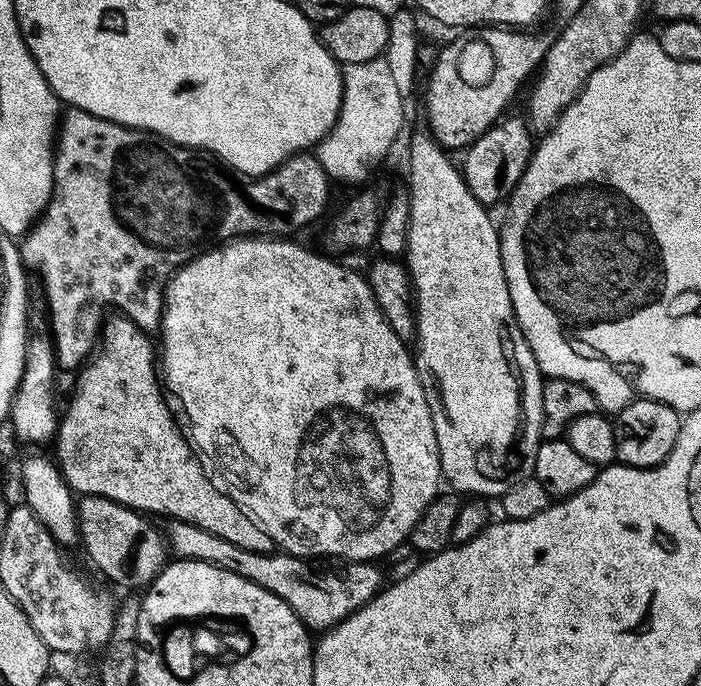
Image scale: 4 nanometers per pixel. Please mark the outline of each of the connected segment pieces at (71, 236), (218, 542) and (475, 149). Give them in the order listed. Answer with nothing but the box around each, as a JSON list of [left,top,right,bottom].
[[19,107,329,369],[166,519,382,630],[462,116,534,206]]

